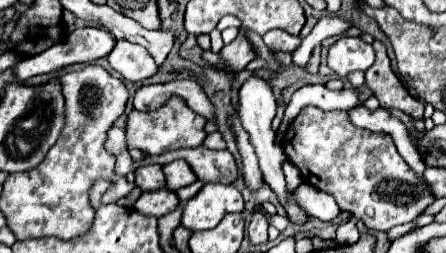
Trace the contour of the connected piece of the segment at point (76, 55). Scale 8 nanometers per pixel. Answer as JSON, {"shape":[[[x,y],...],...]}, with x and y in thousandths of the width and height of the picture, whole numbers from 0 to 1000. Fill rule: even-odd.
{"shape":[[[170,111],[152,126],[152,158],[143,174],[121,174],[117,190],[99,198],[94,213],[49,229],[36,261],[36,308],[54,324],[76,292],[103,292],[135,277],[152,253],[170,245],[206,245],[215,229],[242,221],[256,182],[256,142],[238,111]]]}

